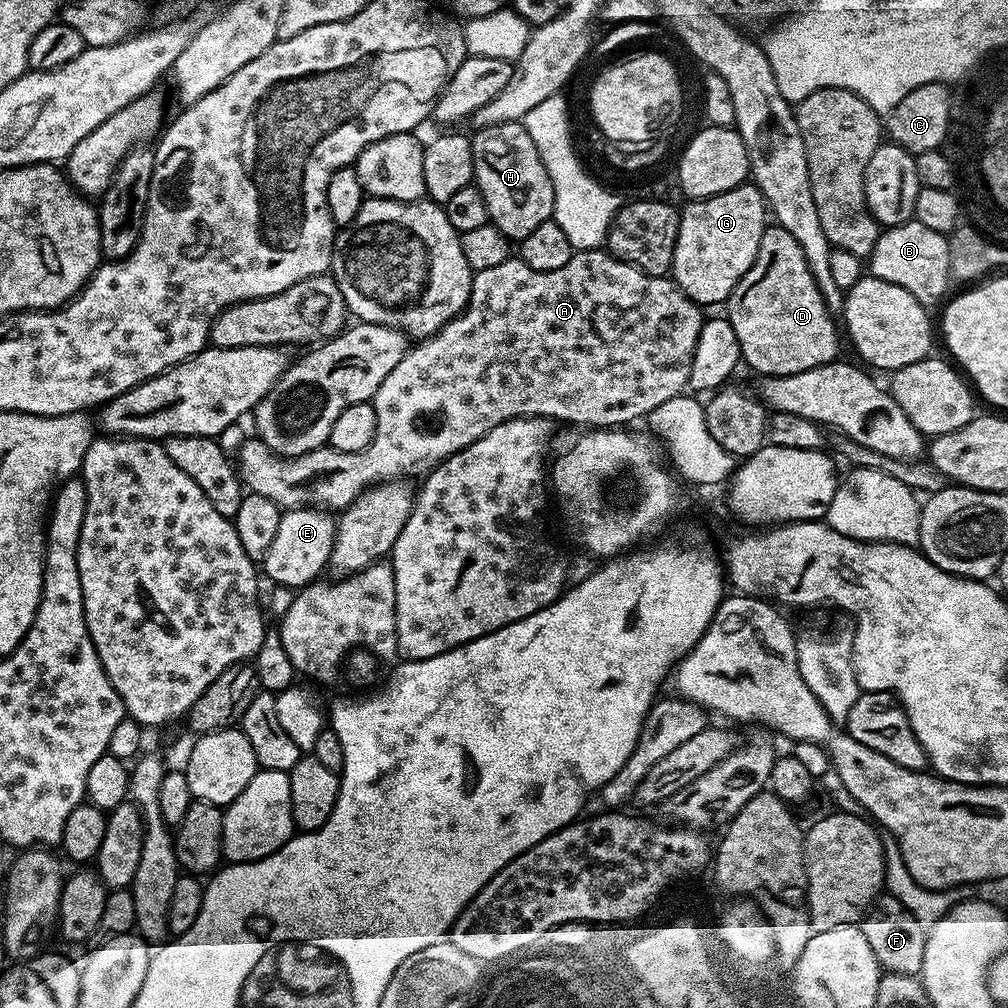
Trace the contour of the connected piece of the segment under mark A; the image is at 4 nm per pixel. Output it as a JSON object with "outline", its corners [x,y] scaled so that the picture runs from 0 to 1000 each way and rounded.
{"outline":[[[571,248],[568,249],[565,260],[555,268],[535,270],[515,256],[505,256],[494,264],[486,264],[486,268],[478,268],[471,271],[468,276],[468,295],[464,298],[464,304],[449,315],[442,323],[424,335],[418,336],[414,343],[406,344],[405,350],[379,375],[377,389],[385,389],[385,397],[373,395],[368,398],[369,406],[373,412],[373,430],[363,442],[363,446],[354,448],[333,448],[328,442],[313,444],[299,452],[277,452],[264,442],[257,435],[246,435],[242,438],[236,447],[236,469],[238,479],[242,481],[247,489],[260,491],[269,498],[275,500],[279,506],[287,504],[319,504],[322,506],[340,506],[347,503],[364,484],[370,480],[376,480],[383,476],[396,476],[405,474],[408,468],[420,469],[443,456],[451,448],[457,448],[462,442],[466,442],[474,435],[478,435],[490,423],[494,423],[503,417],[513,417],[519,413],[538,413],[549,419],[561,417],[563,421],[575,421],[571,423],[582,423],[587,427],[602,427],[612,423],[623,423],[626,417],[642,414],[649,407],[649,403],[657,403],[657,399],[665,399],[665,395],[676,392],[684,384],[686,361],[688,351],[692,339],[692,333],[698,320],[695,305],[688,301],[671,279],[663,274],[646,274],[620,258],[614,258],[602,248]]]}

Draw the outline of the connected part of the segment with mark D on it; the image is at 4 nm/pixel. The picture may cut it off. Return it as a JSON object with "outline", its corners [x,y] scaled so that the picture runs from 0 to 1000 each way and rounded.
{"outline":[[[759,225],[756,240],[752,244],[752,256],[748,256],[748,264],[744,264],[744,268],[740,268],[740,272],[736,272],[728,284],[720,299],[721,306],[720,314],[731,331],[737,360],[742,360],[754,373],[796,371],[796,367],[808,367],[808,363],[822,361],[834,352],[835,329],[830,314],[815,296],[815,288],[808,272],[804,272],[800,252],[796,252],[792,240],[788,240],[786,233],[778,226]]]}

